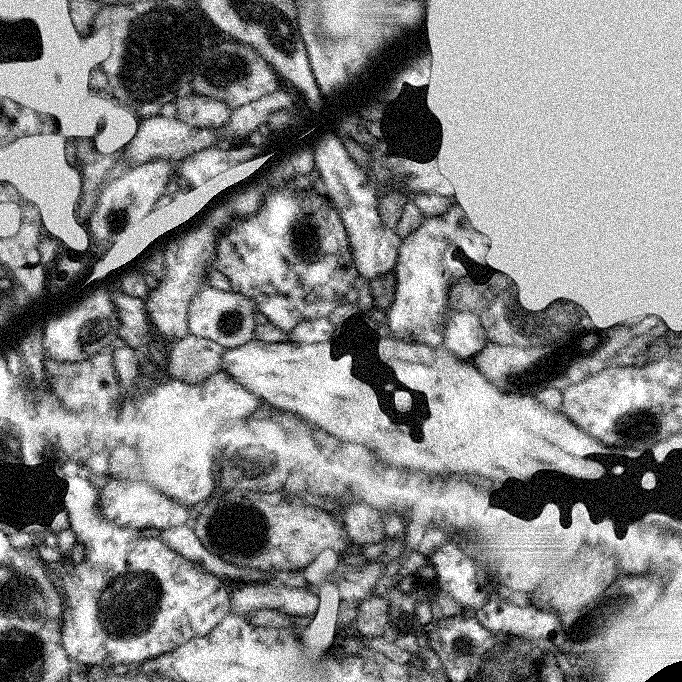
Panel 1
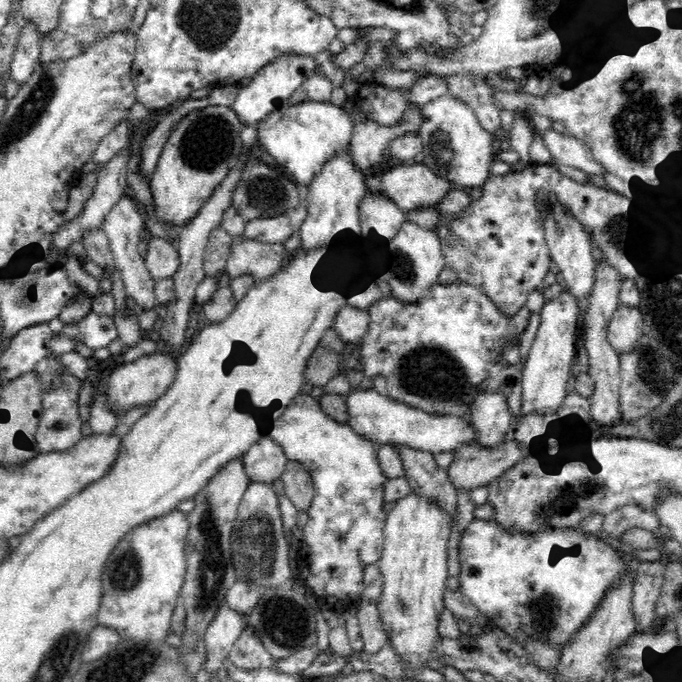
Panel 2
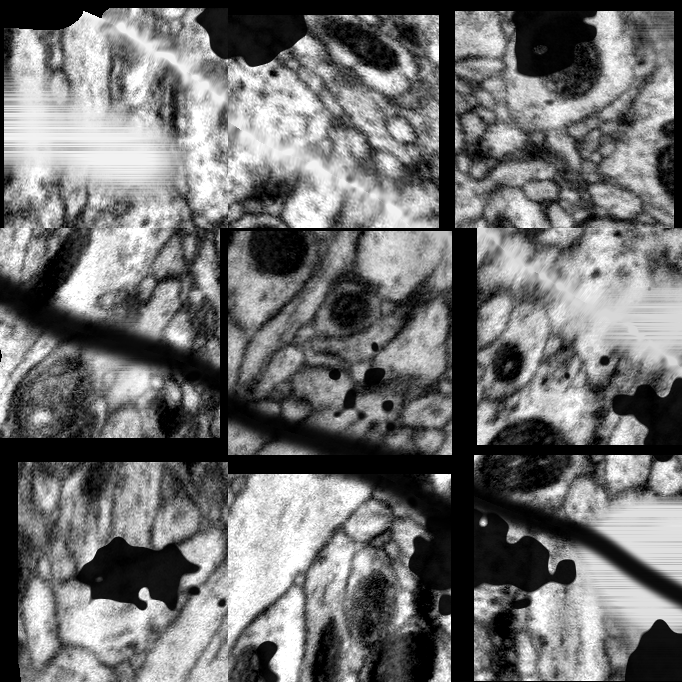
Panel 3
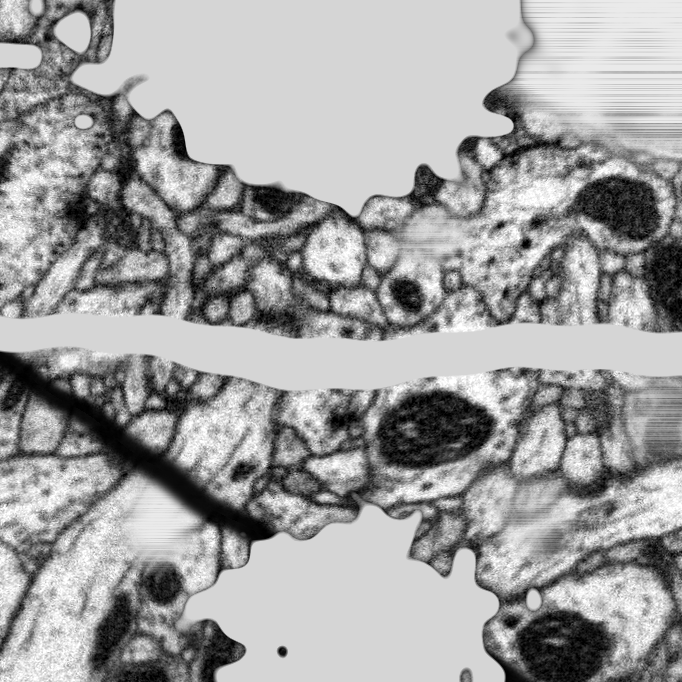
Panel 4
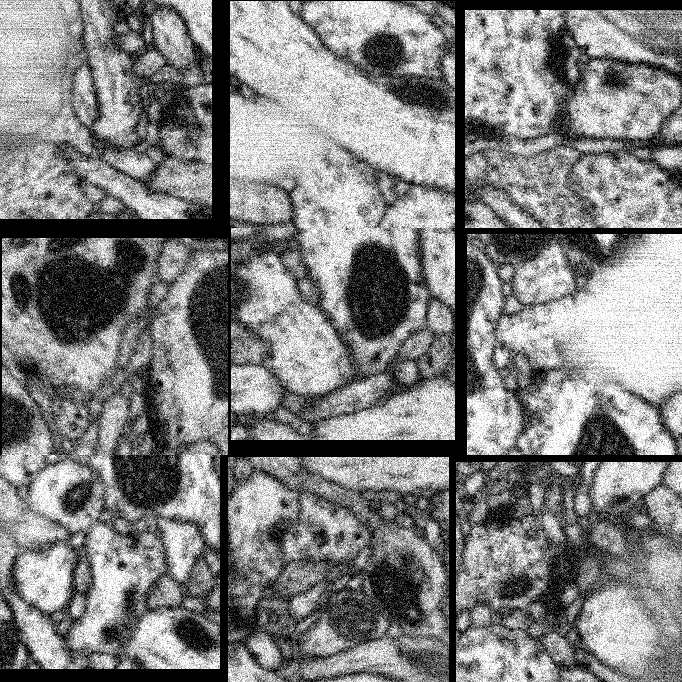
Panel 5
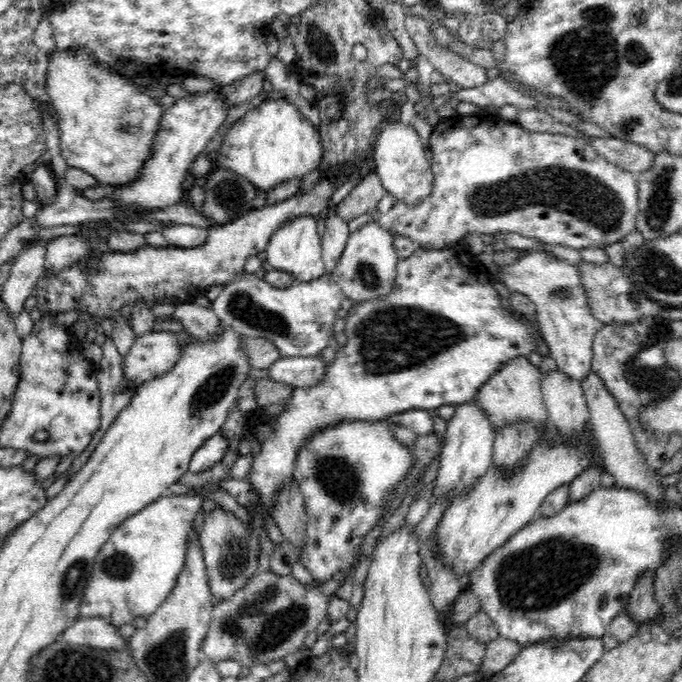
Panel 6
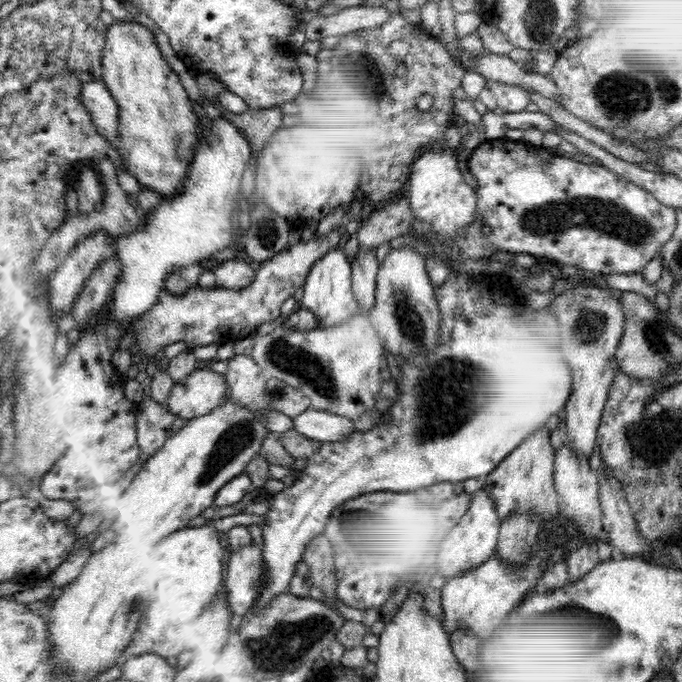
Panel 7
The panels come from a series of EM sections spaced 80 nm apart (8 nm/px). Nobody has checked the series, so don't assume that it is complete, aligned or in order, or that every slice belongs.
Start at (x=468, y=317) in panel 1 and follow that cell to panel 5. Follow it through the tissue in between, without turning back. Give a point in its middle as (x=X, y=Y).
(x=262, y=646)

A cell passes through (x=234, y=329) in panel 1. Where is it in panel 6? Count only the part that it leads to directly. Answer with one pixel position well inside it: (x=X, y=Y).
(x=368, y=264)

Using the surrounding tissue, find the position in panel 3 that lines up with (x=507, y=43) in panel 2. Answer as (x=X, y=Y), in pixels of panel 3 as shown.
(x=531, y=112)

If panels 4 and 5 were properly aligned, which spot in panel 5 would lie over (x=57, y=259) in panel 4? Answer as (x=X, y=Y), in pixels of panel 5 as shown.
(x=56, y=160)

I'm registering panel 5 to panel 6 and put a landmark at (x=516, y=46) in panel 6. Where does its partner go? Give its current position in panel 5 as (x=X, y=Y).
(x=75, y=377)

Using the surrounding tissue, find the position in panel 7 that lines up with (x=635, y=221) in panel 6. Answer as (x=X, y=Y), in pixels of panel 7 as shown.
(x=667, y=245)

